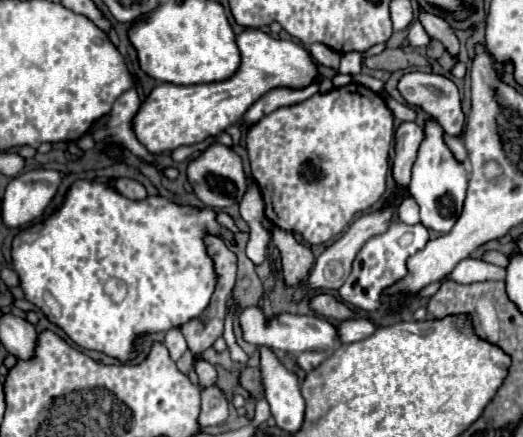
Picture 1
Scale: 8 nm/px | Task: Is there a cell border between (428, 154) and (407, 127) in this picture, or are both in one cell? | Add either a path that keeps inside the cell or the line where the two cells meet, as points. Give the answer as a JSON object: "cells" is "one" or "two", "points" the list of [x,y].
{"cells":"two","points":[[408,188],[411,182],[412,166],[416,161],[420,144],[425,140],[425,128],[423,126]]}

